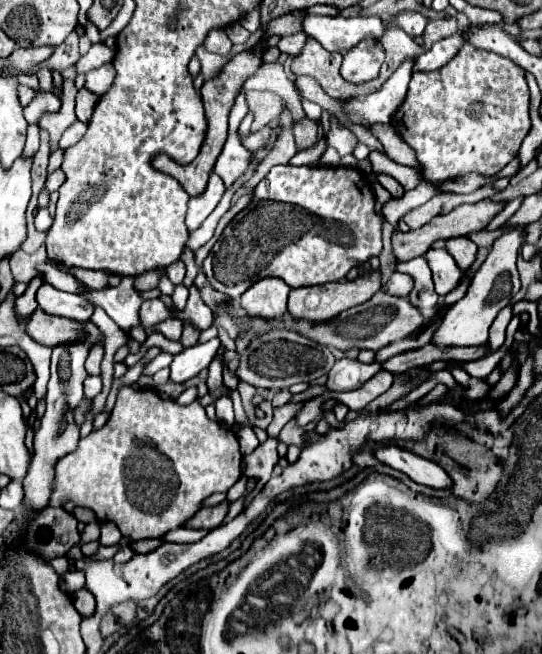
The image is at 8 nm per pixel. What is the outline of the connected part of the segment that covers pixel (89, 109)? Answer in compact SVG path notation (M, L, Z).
M79 89L79 93L77 93L77 119L89 121L97 101L99 101L99 95L89 93L89 89Z

